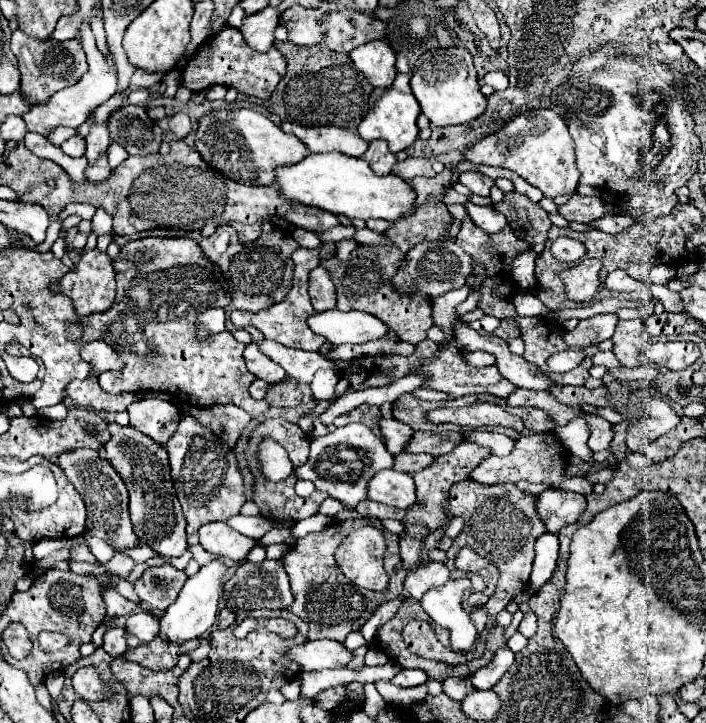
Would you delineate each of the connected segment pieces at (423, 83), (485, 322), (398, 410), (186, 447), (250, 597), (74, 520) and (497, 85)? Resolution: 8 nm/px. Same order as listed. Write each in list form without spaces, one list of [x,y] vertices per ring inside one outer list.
[[[436,48],[422,54],[414,64],[410,86],[422,108],[422,114],[428,116],[434,126],[470,122],[486,108],[486,96],[480,92],[472,56],[466,48]]]
[[[484,316],[482,320],[476,320],[476,322],[470,322],[472,328],[476,330],[486,330],[486,332],[494,332],[498,326],[500,326],[500,320],[498,318],[492,318],[492,316]]]
[[[404,394],[394,404],[394,418],[408,424],[412,430],[434,430],[438,428],[438,424],[432,424],[426,418],[426,412],[430,408],[432,406],[428,402],[422,402],[422,400],[412,398],[410,394]]]
[[[182,404],[176,406],[180,410],[180,424],[174,438],[170,438],[166,444],[166,450],[172,468],[172,482],[188,522],[188,544],[196,544],[198,528],[202,524],[228,520],[240,512],[242,504],[246,502],[244,478],[238,468],[236,452],[210,428],[202,426],[192,414],[184,412]]]
[[[266,558],[260,564],[244,562],[236,570],[236,574],[226,581],[223,593],[227,606],[233,611],[256,610],[256,608],[278,610],[278,608],[286,608],[288,604],[292,604],[292,592],[290,592],[288,574],[284,572],[284,564],[282,560],[270,560],[270,558]]]
[[[32,456],[30,460],[22,462],[22,470],[28,470],[30,466],[34,464],[44,464],[48,466],[52,472],[54,472],[54,478],[58,482],[58,502],[50,508],[46,508],[44,512],[4,512],[12,522],[14,522],[14,534],[20,538],[20,540],[26,540],[26,542],[40,542],[42,536],[50,536],[50,538],[58,538],[58,540],[64,540],[64,538],[74,538],[76,534],[82,534],[84,528],[86,528],[86,506],[84,506],[84,500],[78,496],[78,492],[74,490],[74,486],[68,482],[68,478],[64,476],[64,472],[60,472],[58,466],[50,464],[48,460],[44,460],[42,456]]]
[[[500,70],[488,72],[488,74],[484,76],[484,82],[490,84],[494,90],[504,90],[504,88],[508,88],[508,76],[506,76],[504,72],[500,72]]]

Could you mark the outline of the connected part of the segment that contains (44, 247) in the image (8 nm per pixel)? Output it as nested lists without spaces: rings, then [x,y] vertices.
[[[52,221],[47,230],[46,240],[41,244],[36,244],[34,248],[30,248],[30,250],[36,250],[36,252],[48,252],[51,249],[51,246],[59,237],[59,232],[61,229],[61,222]]]

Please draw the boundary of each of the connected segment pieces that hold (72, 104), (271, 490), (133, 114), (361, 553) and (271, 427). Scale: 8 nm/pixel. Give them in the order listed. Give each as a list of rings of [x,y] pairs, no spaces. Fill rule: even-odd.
[[[84,28],[82,32],[82,46],[84,46],[84,52],[88,56],[88,64],[90,64],[90,70],[82,76],[82,80],[78,80],[74,86],[70,88],[64,88],[60,92],[56,92],[46,104],[38,104],[34,106],[30,112],[26,112],[22,118],[24,122],[28,124],[28,130],[30,132],[38,132],[42,136],[46,136],[52,128],[56,126],[70,126],[70,128],[76,128],[80,126],[100,104],[104,104],[110,96],[114,96],[116,88],[118,88],[118,74],[116,74],[116,68],[114,64],[110,64],[106,60],[106,56],[96,48],[96,42],[94,42],[94,34],[90,28]]]
[[[256,474],[254,502],[268,520],[303,520],[317,514],[320,504],[328,498],[326,492],[314,492],[302,498],[294,492],[294,474],[282,482],[270,482]]]
[[[120,106],[106,120],[112,142],[118,142],[128,154],[156,154],[162,144],[162,128],[142,106]]]
[[[371,525],[352,531],[335,552],[335,560],[356,586],[366,590],[384,592],[388,588],[388,576],[384,570],[386,542],[384,534]]]
[[[284,418],[264,420],[250,434],[248,448],[258,448],[258,444],[262,442],[262,438],[272,438],[280,446],[284,446],[284,450],[288,452],[288,458],[294,464],[294,468],[302,466],[304,460],[308,460],[308,436],[300,430],[298,424],[286,422]]]

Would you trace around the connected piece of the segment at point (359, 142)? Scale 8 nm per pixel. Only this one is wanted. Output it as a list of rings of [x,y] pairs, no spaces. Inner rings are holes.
[[[282,122],[280,126],[284,132],[294,134],[300,138],[310,152],[342,152],[346,156],[356,156],[360,158],[368,142],[362,140],[358,134],[346,130],[346,128],[336,128],[336,126],[298,126],[292,122]]]

